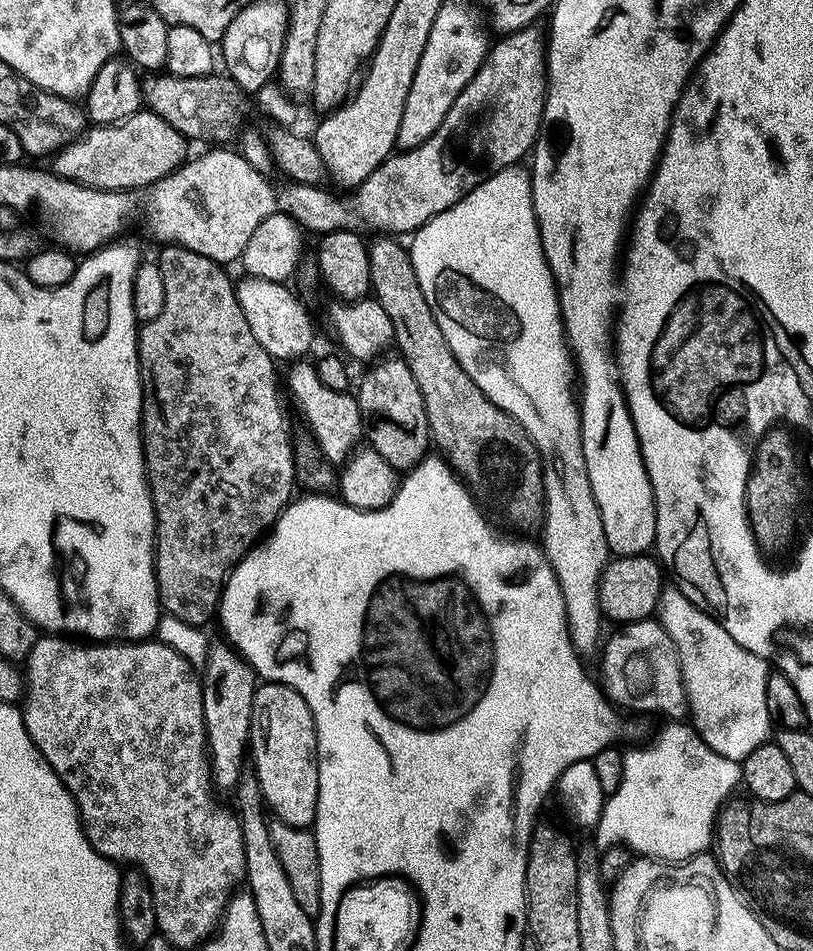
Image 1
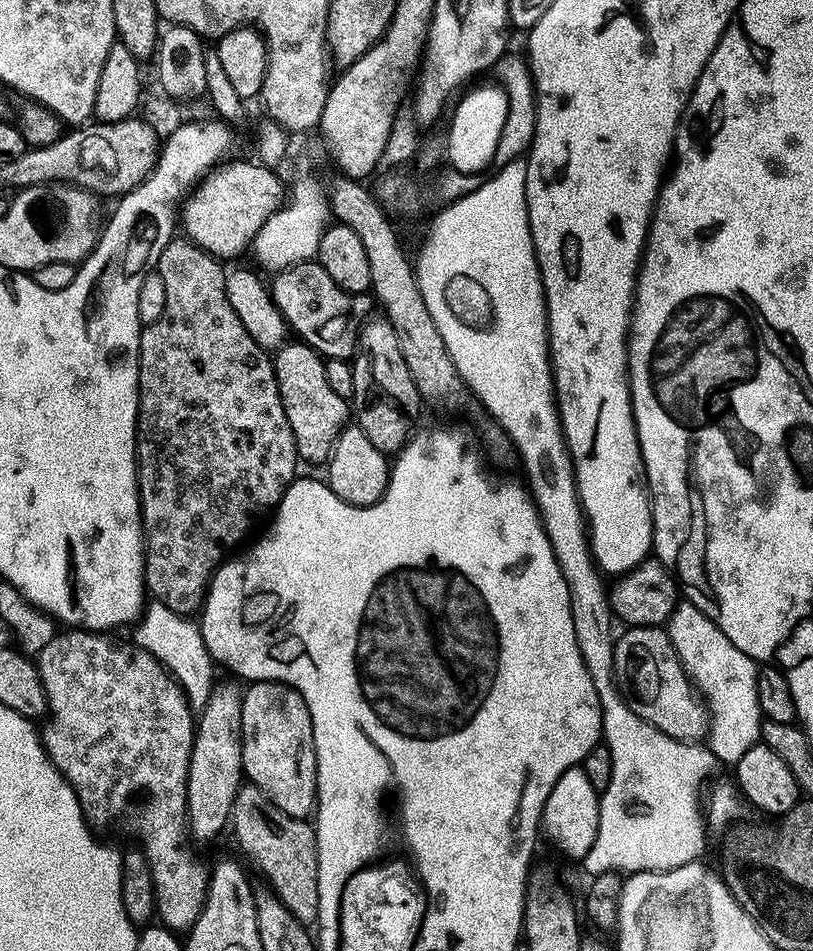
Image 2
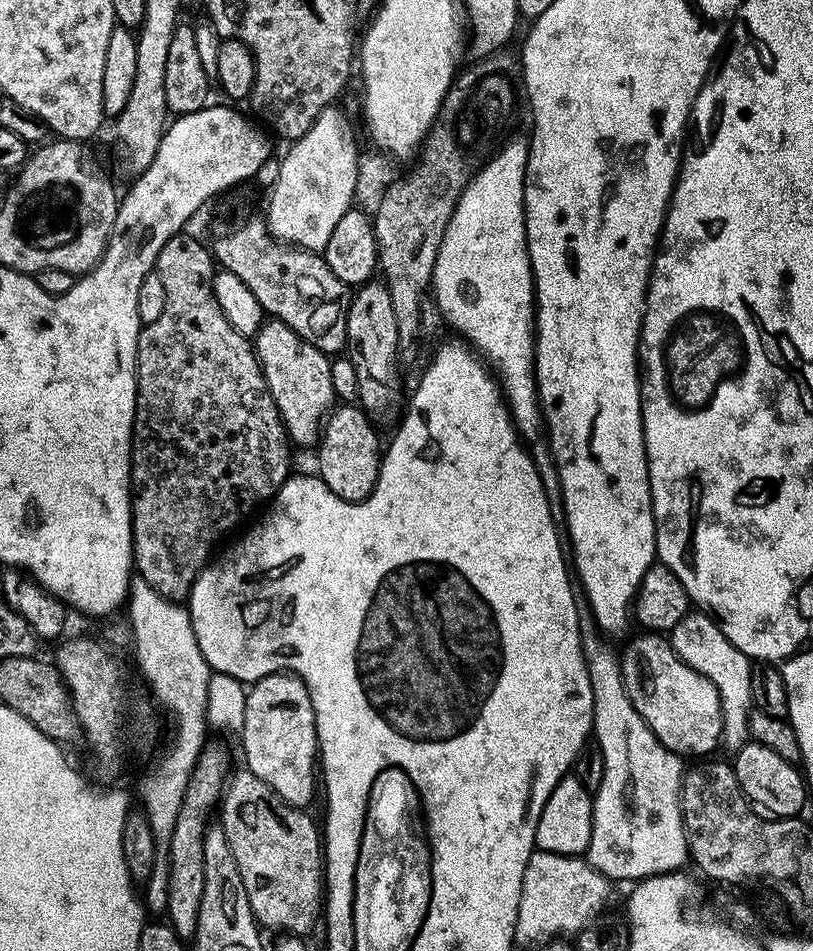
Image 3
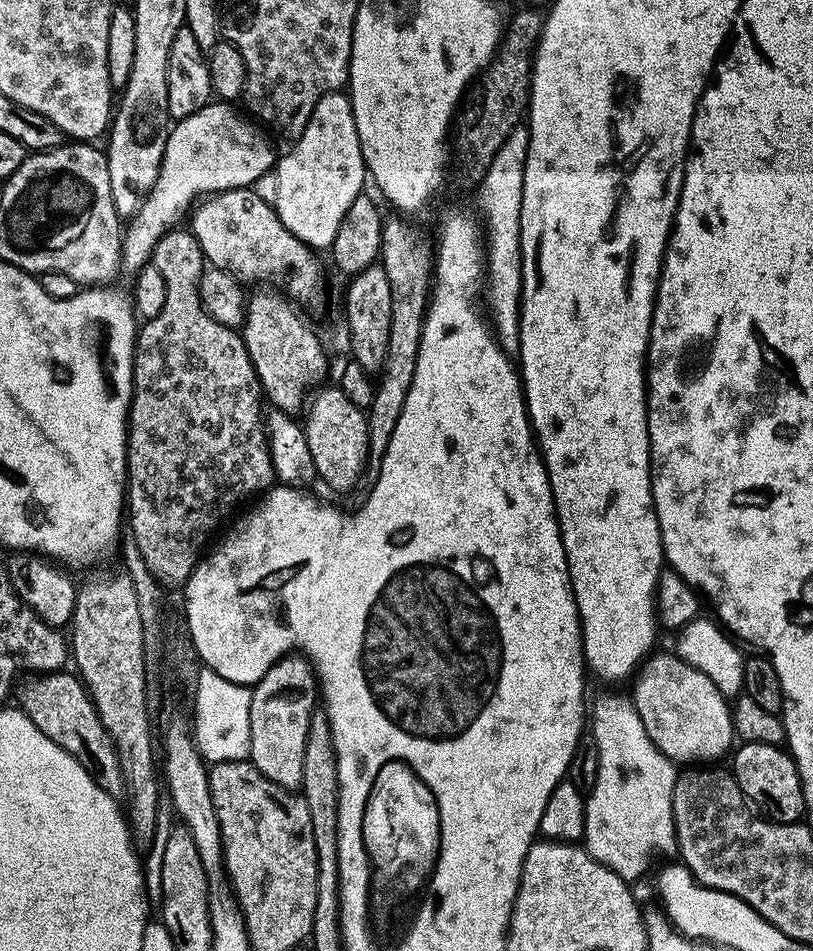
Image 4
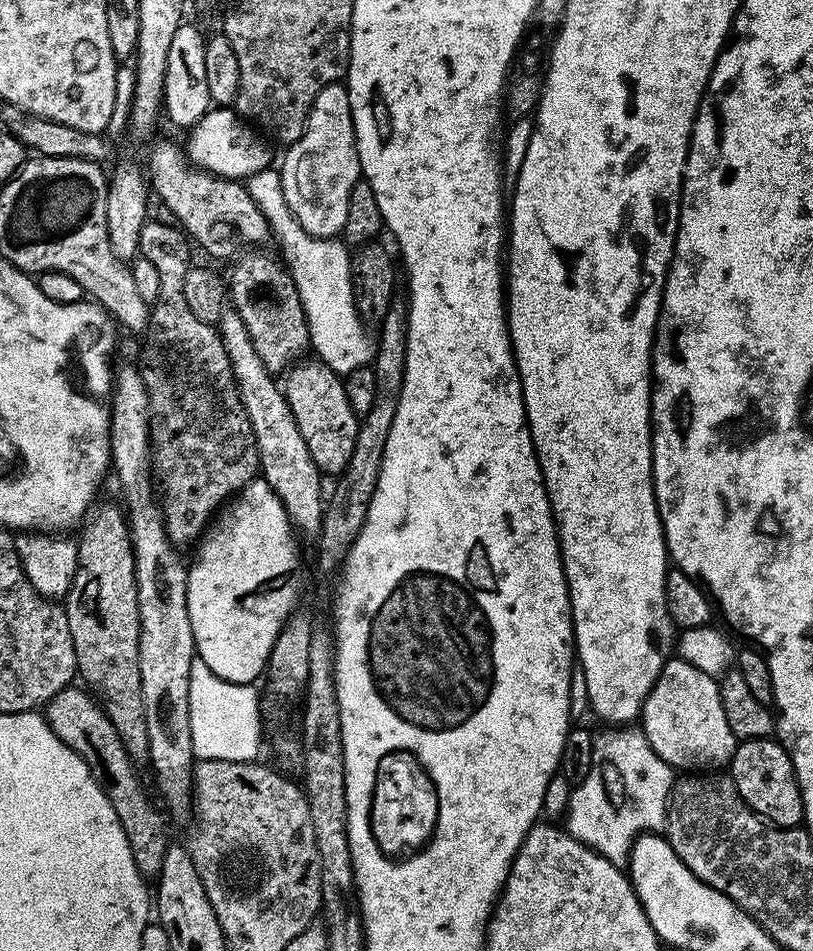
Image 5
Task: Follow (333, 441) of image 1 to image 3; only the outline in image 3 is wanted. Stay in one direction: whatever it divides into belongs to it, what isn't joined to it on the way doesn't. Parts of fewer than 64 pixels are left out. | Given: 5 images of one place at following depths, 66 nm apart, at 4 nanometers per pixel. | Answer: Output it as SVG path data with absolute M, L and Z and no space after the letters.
M275 318L263 321L254 336L254 347L289 441L295 447L297 444L300 448L315 449L320 442L322 425L337 403L330 356Z

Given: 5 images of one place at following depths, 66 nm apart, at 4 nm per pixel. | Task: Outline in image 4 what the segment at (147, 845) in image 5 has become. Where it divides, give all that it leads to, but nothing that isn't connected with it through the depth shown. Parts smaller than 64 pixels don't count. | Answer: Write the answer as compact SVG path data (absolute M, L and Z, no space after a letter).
M66 670L42 675L27 679L28 681L17 691L21 711L30 717L38 730L50 738L55 745L70 753L76 761L83 766L106 790L106 794L117 798L125 795L122 769L119 766L118 754L109 732L101 724L100 715L93 705L91 696L80 678Z

